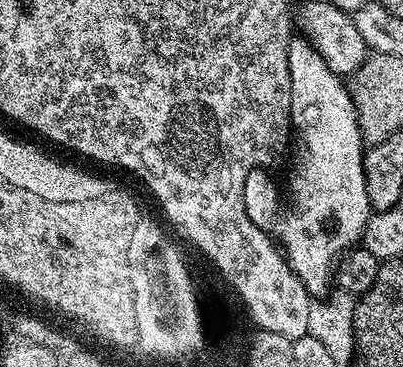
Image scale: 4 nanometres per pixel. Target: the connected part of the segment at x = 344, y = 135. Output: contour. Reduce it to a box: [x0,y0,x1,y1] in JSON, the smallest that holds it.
[245,36,373,295]

